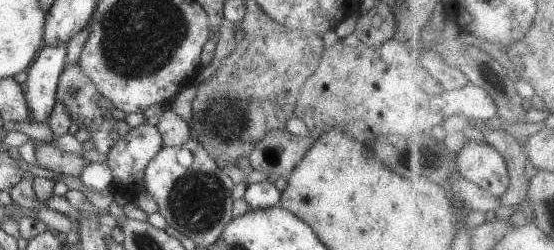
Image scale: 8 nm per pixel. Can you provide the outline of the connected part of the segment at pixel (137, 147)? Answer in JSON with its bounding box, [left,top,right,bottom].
[106,122,164,197]

